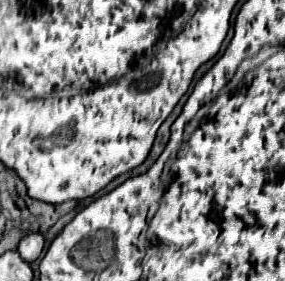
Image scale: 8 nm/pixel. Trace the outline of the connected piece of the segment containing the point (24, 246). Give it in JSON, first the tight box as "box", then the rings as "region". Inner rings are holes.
{"box":[18,234,44,262],"region":[[[26,234],[18,244],[18,254],[26,262],[34,262],[42,250],[44,250],[44,236],[42,234]]]}

